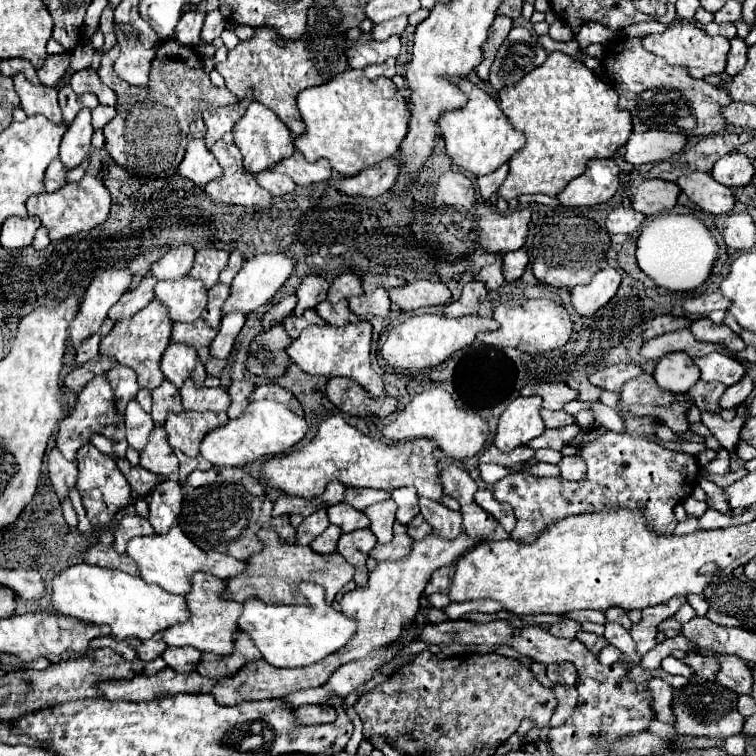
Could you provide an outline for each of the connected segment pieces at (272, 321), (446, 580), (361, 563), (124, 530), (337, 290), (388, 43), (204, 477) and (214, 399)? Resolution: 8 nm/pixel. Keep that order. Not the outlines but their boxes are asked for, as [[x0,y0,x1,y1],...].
[[261,294,297,330],[425,566,451,596],[337,528,377,588],[113,514,155,554],[327,272,363,302],[347,36,401,68],[187,470,211,486],[181,380,229,412]]

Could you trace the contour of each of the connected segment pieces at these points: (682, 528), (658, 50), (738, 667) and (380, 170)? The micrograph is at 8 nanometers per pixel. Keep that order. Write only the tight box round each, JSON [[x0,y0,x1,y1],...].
[[673,516,697,536],[643,22,729,78],[715,654,753,694],[337,156,399,196]]

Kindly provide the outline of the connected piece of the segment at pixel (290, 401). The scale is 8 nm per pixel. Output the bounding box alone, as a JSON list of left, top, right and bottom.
[251,384,303,416]

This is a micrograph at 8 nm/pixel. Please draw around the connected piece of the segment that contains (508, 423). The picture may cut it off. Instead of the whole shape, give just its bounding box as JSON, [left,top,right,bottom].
[493,396,545,452]

